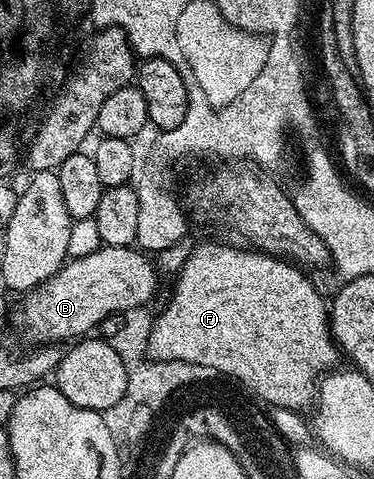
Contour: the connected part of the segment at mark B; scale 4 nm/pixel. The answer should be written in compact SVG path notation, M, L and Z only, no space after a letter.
M102 245L91 255L66 260L60 271L42 285L35 286L20 298L21 310L17 325L25 332L29 343L69 343L84 338L98 328L103 319L112 313L126 313L129 308L148 306L157 293L157 273L140 248L133 245Z

